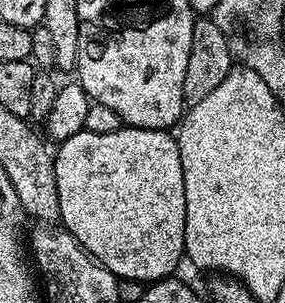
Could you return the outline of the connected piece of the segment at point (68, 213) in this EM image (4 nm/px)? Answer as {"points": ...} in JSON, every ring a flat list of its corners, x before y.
{"points":[[122,125,115,133,91,133,90,131,80,131,71,137,60,140,56,148,53,164,55,165,55,177,59,185,59,220,60,226,66,231,70,231,87,249,87,253,104,265,112,275,118,280,134,279,140,285,156,283,158,279,167,279,174,274,173,271,180,265,181,259,186,258,185,253,185,218,187,217,187,193,183,185,183,161,179,157,179,145,176,138,168,130,156,131,155,129,143,129,142,127,131,127]]}

